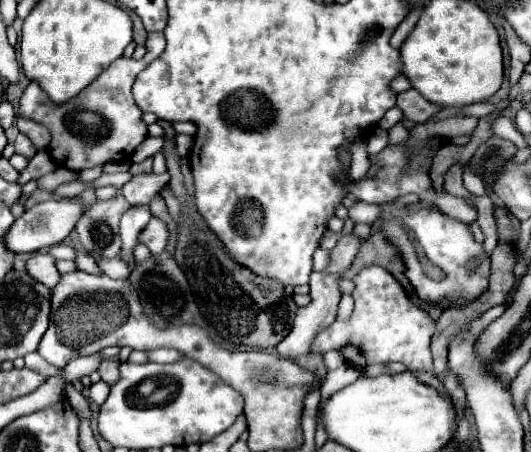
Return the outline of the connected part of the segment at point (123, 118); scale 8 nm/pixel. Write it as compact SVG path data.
M149 33L145 47L147 53L143 59L137 61L137 59L119 57L79 97L71 99L65 105L55 105L43 93L43 89L35 85L35 81L27 85L21 97L19 115L39 121L51 131L49 155L55 161L55 165L73 169L77 173L77 171L91 169L95 165L105 165L109 161L131 161L133 151L147 137L147 125L141 119L143 115L141 109L135 105L131 87L135 83L135 77L163 53L165 49L163 33Z

